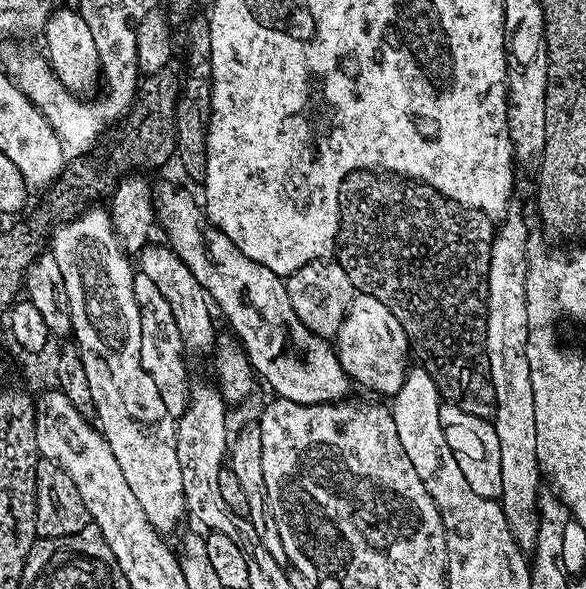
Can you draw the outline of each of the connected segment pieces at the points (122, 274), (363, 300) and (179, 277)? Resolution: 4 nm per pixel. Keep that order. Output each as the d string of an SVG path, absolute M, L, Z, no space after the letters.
M85 207L73 220L61 223L51 233L50 251L66 282L64 298L72 315L72 336L80 346L82 362L85 363L99 429L110 450L114 450L114 458L118 458L118 466L122 466L122 474L126 474L126 483L130 490L134 490L134 498L138 498L142 510L146 510L146 518L150 518L162 534L169 534L186 516L182 470L178 466L176 449L176 420L170 410L166 410L166 402L158 386L154 386L154 378L142 366L142 318L134 298L133 261L132 264L128 261L131 260L129 253L124 251L124 245L116 237L111 215L105 209L103 212L92 207Z
M363 294L353 295L350 306L344 312L344 325L340 327L334 344L340 365L349 381L361 384L372 392L381 392L384 398L391 398L402 386L406 375L404 355L409 355L408 339L394 314L378 298Z
M152 242L141 248L138 259L140 259L140 264L138 260L139 271L144 272L146 278L150 278L150 282L154 282L154 286L158 286L158 292L162 294L162 298L166 298L166 302L170 306L175 335L177 332L194 351L210 351L209 353L211 353L218 344L216 328L212 325L214 308L210 303L208 293L198 282L198 278L194 278L194 274L190 274L186 262L182 262L182 258L178 258L178 254L164 242L161 244Z

